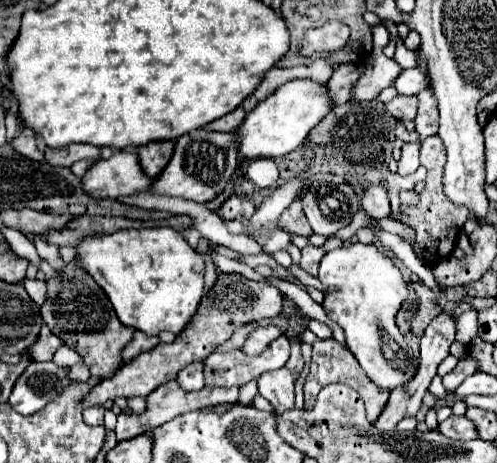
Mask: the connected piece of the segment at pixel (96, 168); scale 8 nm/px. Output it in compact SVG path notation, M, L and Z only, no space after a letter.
M117 151L109 159L93 163L81 177L81 187L93 199L119 199L147 189L149 181L141 173L135 153Z

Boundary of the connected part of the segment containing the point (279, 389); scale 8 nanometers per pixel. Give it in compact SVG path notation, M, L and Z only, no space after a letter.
M287 367L265 371L257 379L259 393L273 405L277 413L285 409L293 409L295 403L295 391L293 391L293 375Z

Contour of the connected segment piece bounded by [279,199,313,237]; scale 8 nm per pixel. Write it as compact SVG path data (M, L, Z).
M293 201L281 215L279 219L279 227L287 233L295 233L295 235L305 235L309 237L313 231L309 229L309 223L307 223L307 217L301 209L301 201Z

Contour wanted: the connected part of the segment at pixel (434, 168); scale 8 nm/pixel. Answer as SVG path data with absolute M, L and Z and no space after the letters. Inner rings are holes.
M437 135L425 139L421 143L421 165L427 169L427 179L425 179L425 191L421 193L421 203L415 209L405 209L403 207L403 223L411 225L417 231L417 245L415 251L429 263L441 261L441 257L447 257L451 249L455 247L457 235L463 227L463 223L469 217L467 209L461 209L449 201L449 197L443 193L443 168L446 160L446 151L443 143Z

